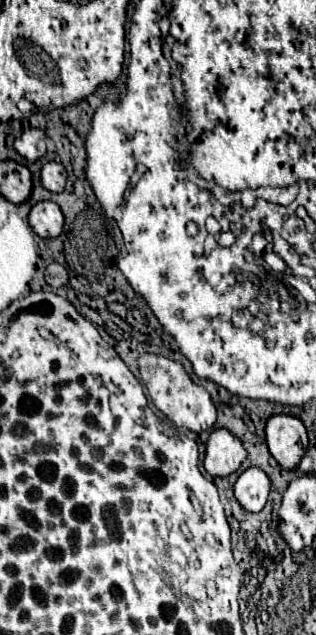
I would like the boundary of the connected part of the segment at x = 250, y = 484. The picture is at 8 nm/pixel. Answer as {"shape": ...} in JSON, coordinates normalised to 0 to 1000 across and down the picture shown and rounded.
{"shape":[[[788,735],[769,742],[744,761],[744,786],[782,805],[826,805],[845,792],[858,773],[858,757],[820,735]]]}

